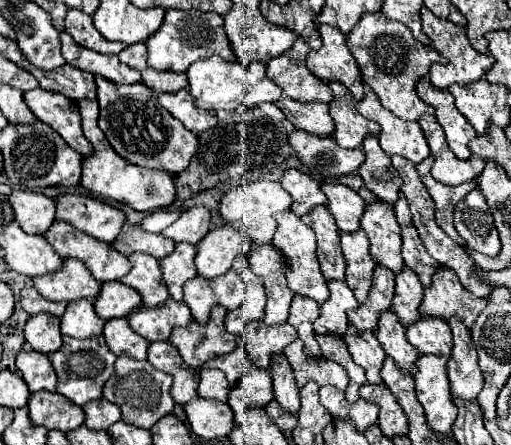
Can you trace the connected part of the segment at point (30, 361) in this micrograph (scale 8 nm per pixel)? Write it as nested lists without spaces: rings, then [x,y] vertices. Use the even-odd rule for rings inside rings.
[[[22,349],[16,355],[16,367],[32,393],[40,391],[40,389],[56,391],[54,367],[44,353],[38,353],[32,349]]]

